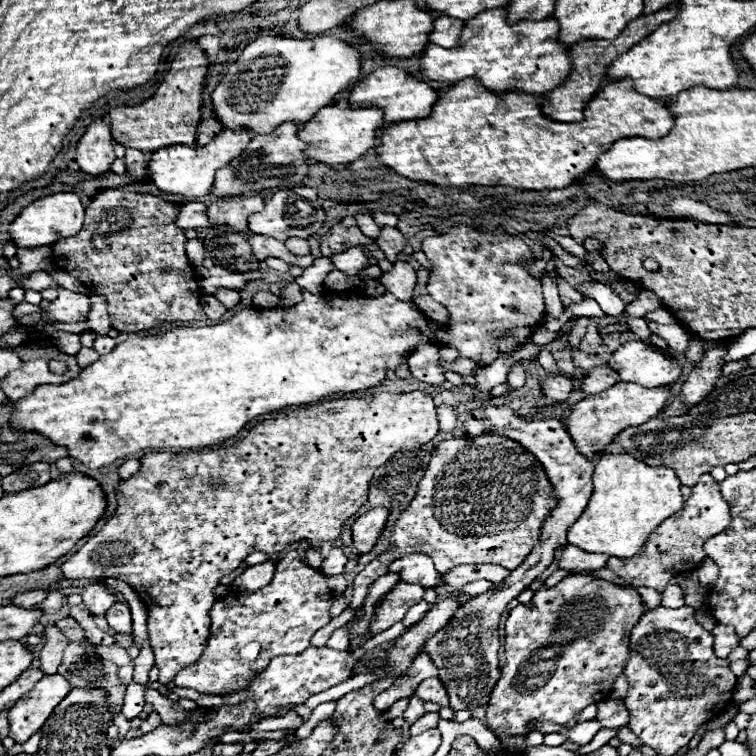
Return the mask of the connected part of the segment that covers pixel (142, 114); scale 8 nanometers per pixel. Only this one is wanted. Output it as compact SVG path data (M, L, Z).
M186 41L178 57L172 61L172 69L166 73L156 95L144 101L140 107L114 107L110 117L112 139L124 147L140 151L156 151L168 145L196 147L196 127L200 121L200 93L202 81L208 73L208 59L196 41Z

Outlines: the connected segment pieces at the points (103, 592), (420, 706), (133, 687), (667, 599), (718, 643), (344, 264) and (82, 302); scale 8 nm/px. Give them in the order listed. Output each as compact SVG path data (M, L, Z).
M90 583L88 587L84 587L82 599L94 615L104 615L112 607L112 603L116 603L114 593L110 593L102 583Z
M410 697L410 705L408 705L408 709L404 711L404 719L406 719L408 723L416 723L422 715L424 715L424 701L418 699L418 697Z
M134 681L128 683L128 691L126 691L126 699L124 699L124 707L122 707L122 713L128 721L132 721L134 717L138 717L138 713L142 711L144 707L144 691L146 687L144 685L138 685Z
M670 583L662 592L662 606L676 609L684 605L684 593L678 585Z
M718 623L710 633L714 635L714 653L720 659L726 659L728 653L740 643L734 627L730 627L730 625L720 625Z
M352 247L352 249L344 251L344 253L332 255L330 259L332 259L336 269L340 269L340 271L344 271L348 275L360 275L368 267L368 259L358 247Z
M60 289L58 299L52 301L50 307L46 309L48 315L52 315L56 321L62 321L62 323L84 321L88 317L88 311L90 311L88 295L74 293L68 289Z

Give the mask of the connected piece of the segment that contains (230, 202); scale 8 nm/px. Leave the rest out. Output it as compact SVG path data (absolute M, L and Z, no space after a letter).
M244 195L244 197L236 197L236 199L216 199L214 203L208 205L208 219L210 225L226 231L232 229L236 233L248 229L248 215L258 213L264 209L264 199L260 195Z

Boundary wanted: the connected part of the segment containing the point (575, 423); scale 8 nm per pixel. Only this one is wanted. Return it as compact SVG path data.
M620 381L604 393L578 401L572 407L570 415L564 419L564 427L566 427L568 435L572 437L572 441L576 443L576 449L586 459L594 459L594 455L600 455L604 451L604 447L610 445L620 431L624 431L626 427L638 427L638 425L646 423L648 419L656 417L660 413L660 409L664 407L664 403L668 401L668 397L670 397L668 387L644 389L642 385Z

